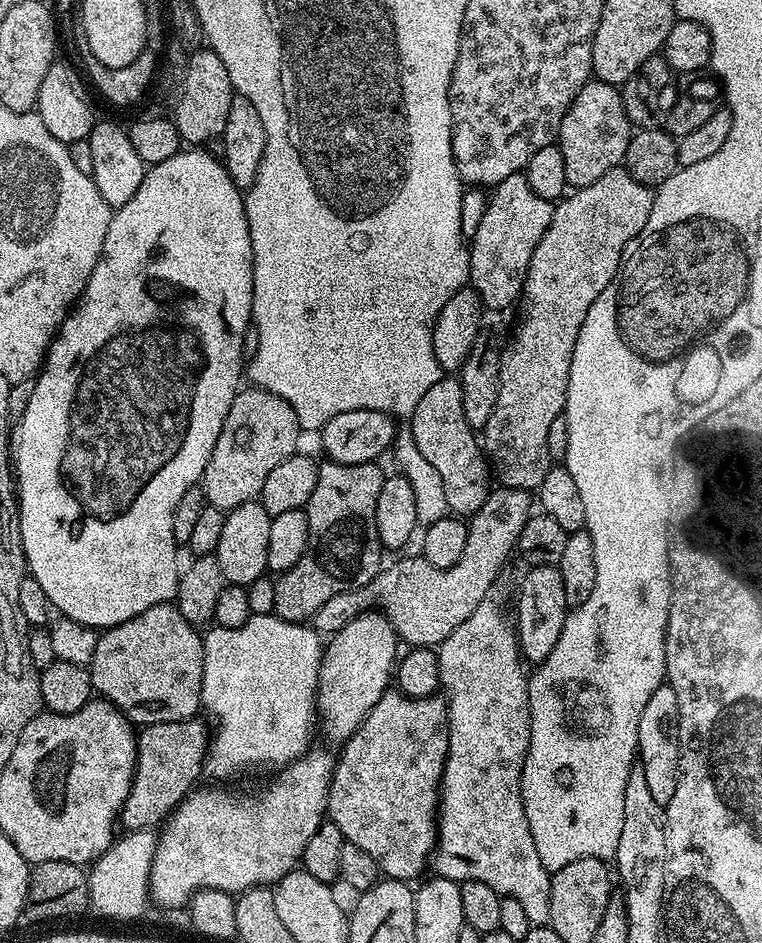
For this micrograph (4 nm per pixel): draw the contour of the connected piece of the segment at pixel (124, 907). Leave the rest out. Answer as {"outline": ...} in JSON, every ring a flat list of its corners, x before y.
{"outline":[[152,830,128,832,121,835,108,851,102,853,88,872,88,899,91,907,97,908,112,920,136,920,150,905,150,866,158,843,157,833]]}

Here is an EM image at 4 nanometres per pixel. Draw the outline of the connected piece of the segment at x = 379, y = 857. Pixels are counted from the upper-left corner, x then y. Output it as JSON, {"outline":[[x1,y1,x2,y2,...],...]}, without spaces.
{"outline":[[389,690,382,694,382,698,378,698,378,702,374,705,371,710,368,711,368,716,358,726,358,730,349,740,344,741,342,747,339,749,338,755,336,756,336,769,332,772,332,781,330,782,330,794,328,795,328,810,326,813,327,819,331,823,338,826,338,830,342,830,345,841,354,846,358,846,358,850,366,850,366,854,370,854,370,858,374,858,374,862,379,866,381,873,389,880,403,880,405,882,415,881,415,876,423,870,424,867,429,867,430,861,433,859,436,850,436,837,438,835,438,797,440,796,440,780,444,776,444,764,448,760,448,702,444,699,443,695,435,694,426,697,410,697,404,695,399,690]]}

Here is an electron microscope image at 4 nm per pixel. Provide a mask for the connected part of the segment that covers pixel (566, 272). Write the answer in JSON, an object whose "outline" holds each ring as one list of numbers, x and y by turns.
{"outline":[[621,166,619,168,606,170,606,174,602,174,602,178,598,178,598,182,590,182,590,186,569,191,567,195,553,207,550,226,546,230,546,234,542,234,542,238,530,258,530,266,528,267,526,278,524,279,524,290,522,293,524,313,520,316,520,325,517,326,516,333,513,334,512,341,508,344,508,349,504,348,500,357,500,381,498,382,497,401,494,404,494,410,493,413,490,414,489,421,486,422,482,429,482,447,484,455,490,465,491,471,494,473,495,479,497,476,497,478,500,479,497,481,499,481,503,487,522,488,525,490,539,489,542,478,546,478,548,469,553,467,553,458,551,454,548,453,550,425,554,422,554,418,564,415,564,406,568,403,570,362,574,354,574,346,578,342,578,330,582,326,582,322,586,322,586,314,590,310,590,306,594,306,598,294,602,294,602,290,606,290,606,286,610,286,614,274,620,268,620,259,626,250,626,246,640,233,642,226,646,226,646,218,650,218,650,210,654,206,655,197,656,193,649,185,638,182,629,174,627,168]]}

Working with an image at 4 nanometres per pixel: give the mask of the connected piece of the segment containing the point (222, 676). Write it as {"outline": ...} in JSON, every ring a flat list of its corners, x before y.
{"outline":[[251,615,248,617,248,621,246,621,242,626,238,626,237,628,222,628,217,627,216,631,216,644,211,644,211,642,205,643,204,646,204,669,202,670,202,690,200,691,200,703,202,705,203,711,206,713,209,712,210,715,216,719,216,728,214,724,214,731,210,736,210,743,208,746,208,758,206,761,206,772,207,775,212,775,216,782,224,782,220,780,224,780,227,776,232,776,235,772,244,772,247,768,256,768,259,764,276,764,275,766,283,766,286,764,292,763,293,760,299,760,301,756,304,755,305,752,308,751,310,745,313,743,312,740,312,727,315,729,318,724,318,713,316,711,316,687,318,686,318,674,320,673,320,660,324,657,324,648,322,647,322,636,321,633,317,632,315,628,309,626,307,623,303,624,295,624,294,622,286,622,282,619,282,617,278,615,270,615,270,616,254,616]]}

